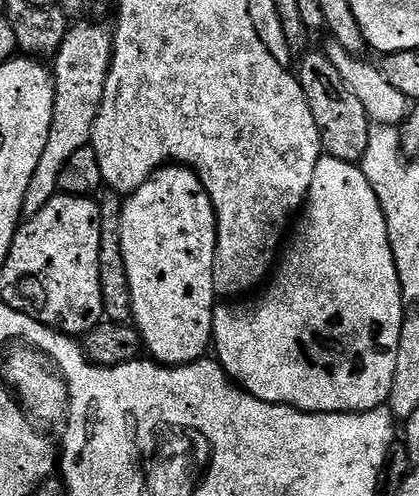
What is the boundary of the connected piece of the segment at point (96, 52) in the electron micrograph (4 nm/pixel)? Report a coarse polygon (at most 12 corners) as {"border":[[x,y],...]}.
{"border":[[69,26],[54,56],[54,113],[24,215],[59,192],[92,142],[112,64],[111,26]]}

